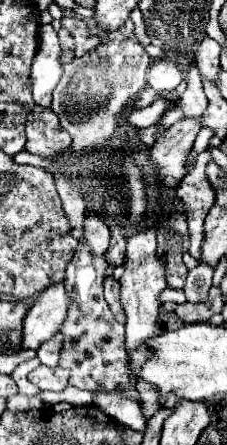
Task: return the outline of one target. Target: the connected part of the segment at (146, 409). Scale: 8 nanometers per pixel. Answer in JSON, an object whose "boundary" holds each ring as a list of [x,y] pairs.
{"boundary":[[[139,379],[135,383],[137,391],[139,391],[139,405],[141,405],[141,413],[145,417],[145,421],[149,421],[159,409],[161,409],[161,401],[159,401],[159,389],[143,379]]]}

